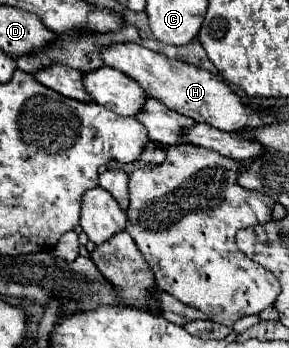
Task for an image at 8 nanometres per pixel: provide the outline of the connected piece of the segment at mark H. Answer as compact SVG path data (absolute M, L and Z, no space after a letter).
M138 43L108 45L104 47L100 57L104 65L114 67L126 73L130 79L138 81L148 97L162 101L166 107L186 117L192 117L198 123L200 121L210 123L212 127L222 129L222 131L240 131L242 127L256 127L258 123L266 123L266 119L260 119L262 115L258 115L258 111L244 105L240 97L226 83L218 81L218 77L206 69L200 69L200 67L194 67L194 65L188 65L176 59L168 59Z

